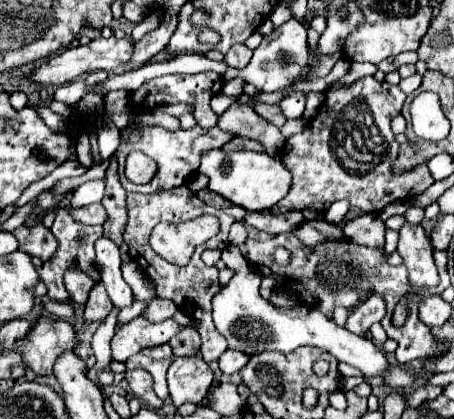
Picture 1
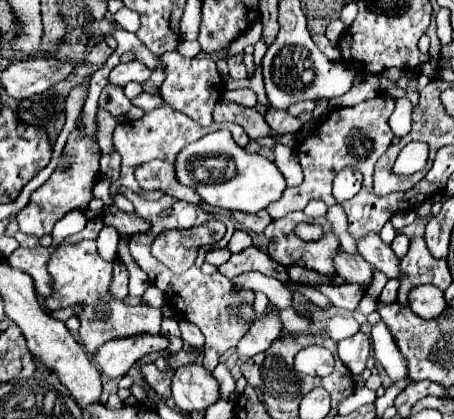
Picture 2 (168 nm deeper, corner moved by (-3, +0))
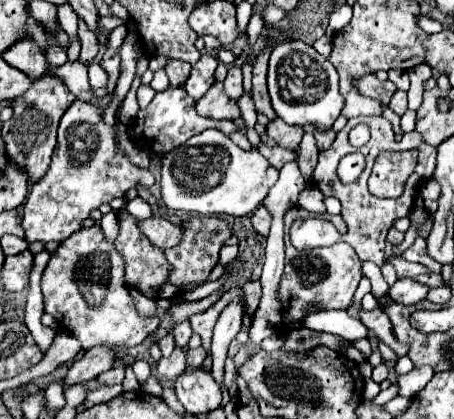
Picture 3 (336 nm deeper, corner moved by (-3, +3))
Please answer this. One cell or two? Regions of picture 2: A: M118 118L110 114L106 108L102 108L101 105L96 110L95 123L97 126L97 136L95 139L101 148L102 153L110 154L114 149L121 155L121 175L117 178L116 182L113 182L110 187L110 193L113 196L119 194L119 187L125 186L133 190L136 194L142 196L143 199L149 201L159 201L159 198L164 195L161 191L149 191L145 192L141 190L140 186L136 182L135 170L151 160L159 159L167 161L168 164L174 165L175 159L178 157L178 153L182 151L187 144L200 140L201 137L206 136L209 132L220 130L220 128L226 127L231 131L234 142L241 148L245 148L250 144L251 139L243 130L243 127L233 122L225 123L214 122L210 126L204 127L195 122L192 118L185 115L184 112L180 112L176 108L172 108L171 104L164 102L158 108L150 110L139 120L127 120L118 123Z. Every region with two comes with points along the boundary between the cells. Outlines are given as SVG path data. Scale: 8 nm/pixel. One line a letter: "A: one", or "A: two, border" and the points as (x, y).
A: two, border (117, 122), (111, 136), (114, 148)

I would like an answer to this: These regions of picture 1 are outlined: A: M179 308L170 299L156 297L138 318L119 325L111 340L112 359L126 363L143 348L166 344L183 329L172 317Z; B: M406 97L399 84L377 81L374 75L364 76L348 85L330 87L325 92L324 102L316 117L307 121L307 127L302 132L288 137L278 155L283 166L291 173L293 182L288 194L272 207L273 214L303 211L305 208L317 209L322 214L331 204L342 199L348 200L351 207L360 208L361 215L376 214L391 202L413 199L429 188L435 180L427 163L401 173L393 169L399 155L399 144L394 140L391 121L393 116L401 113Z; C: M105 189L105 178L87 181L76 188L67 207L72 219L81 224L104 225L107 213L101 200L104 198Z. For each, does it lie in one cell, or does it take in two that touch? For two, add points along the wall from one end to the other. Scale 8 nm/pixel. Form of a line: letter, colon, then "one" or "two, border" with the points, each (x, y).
A: two, border (144, 312), (145, 316), (152, 321), (158, 322), (167, 318), (171, 319)
B: one
C: two, border (100, 203), (92, 202), (80, 207), (68, 206)

